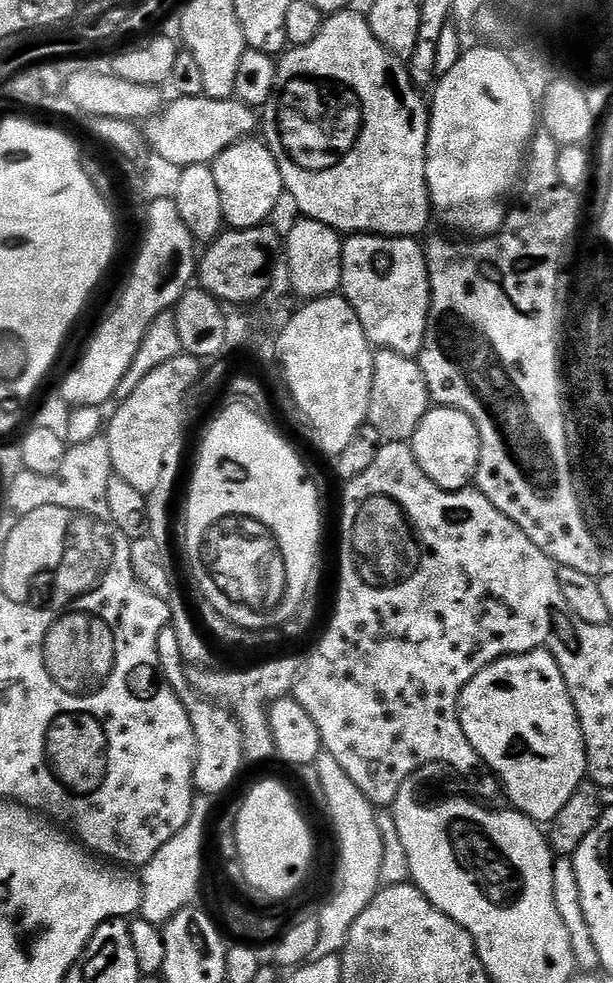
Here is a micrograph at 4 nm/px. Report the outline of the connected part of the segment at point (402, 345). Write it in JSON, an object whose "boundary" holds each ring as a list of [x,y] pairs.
{"boundary":[[[349,235],[344,240],[340,279],[342,295],[358,314],[368,343],[413,358],[424,349],[430,310],[428,263],[420,242],[406,236]]]}

